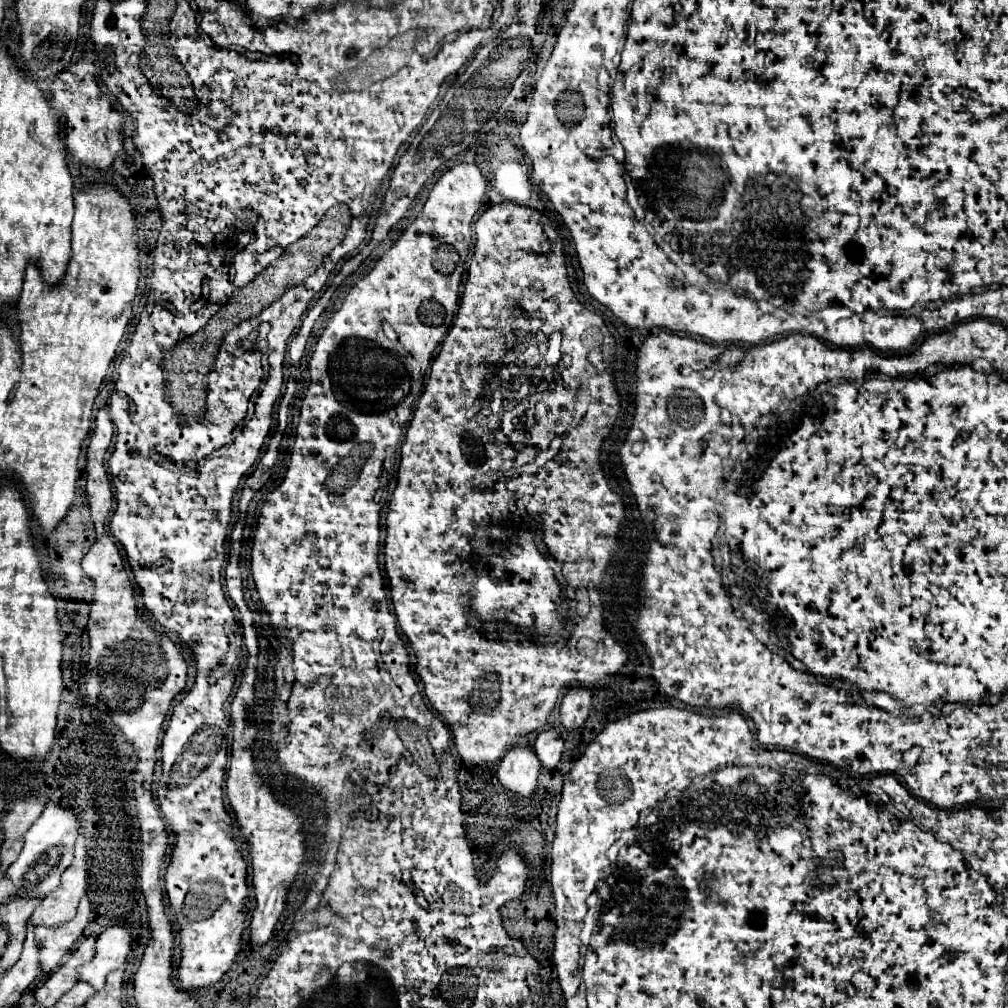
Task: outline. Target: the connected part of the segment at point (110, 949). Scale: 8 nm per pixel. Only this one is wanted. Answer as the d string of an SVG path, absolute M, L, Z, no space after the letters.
M107 928L95 942L95 956L79 968L79 980L101 990L105 976L125 964L131 950L131 936L123 928Z

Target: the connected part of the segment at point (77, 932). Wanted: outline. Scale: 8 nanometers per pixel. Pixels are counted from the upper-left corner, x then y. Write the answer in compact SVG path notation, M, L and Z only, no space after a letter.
M83 896L77 908L77 916L71 922L65 922L63 926L57 928L45 928L45 926L35 928L35 940L41 948L39 962L43 972L53 972L63 964L63 956L73 948L75 940L83 934L91 918L93 918L91 904L87 896Z

